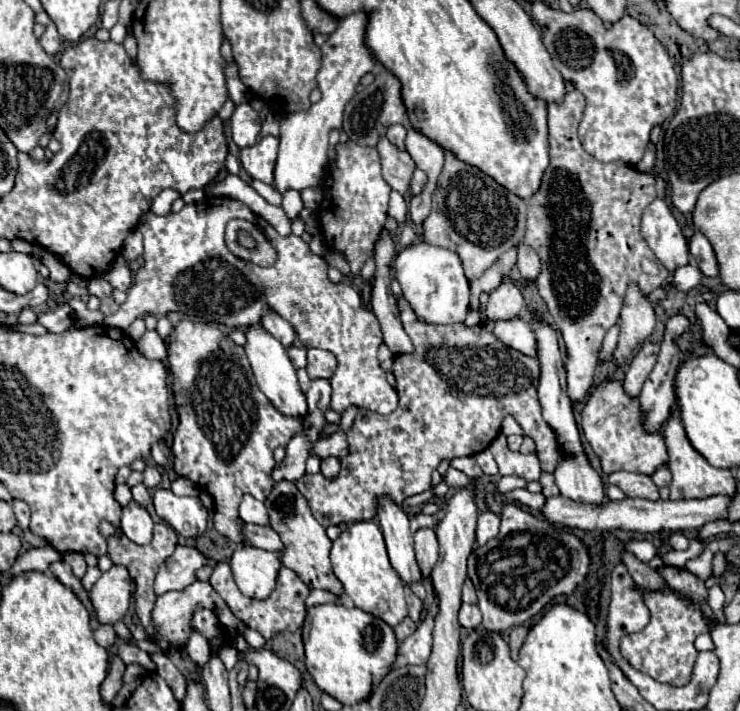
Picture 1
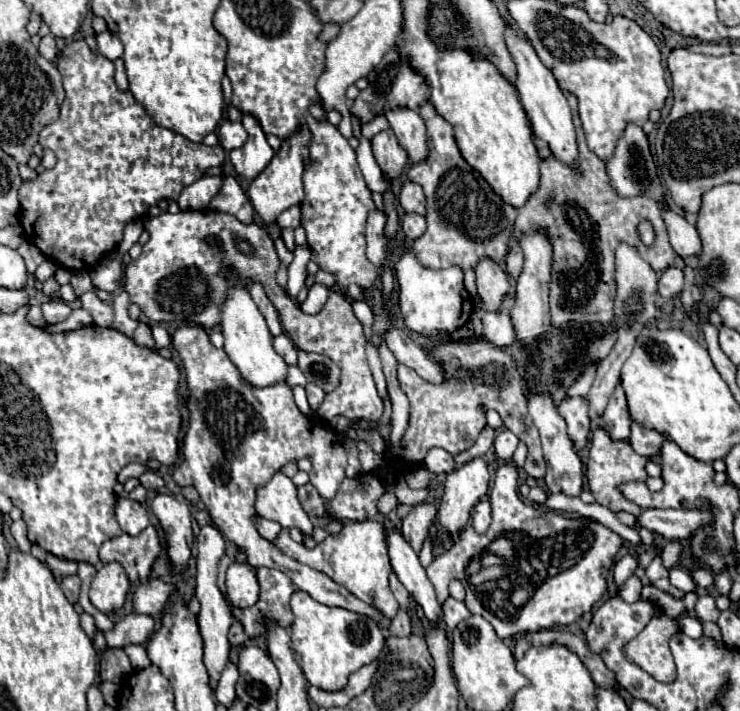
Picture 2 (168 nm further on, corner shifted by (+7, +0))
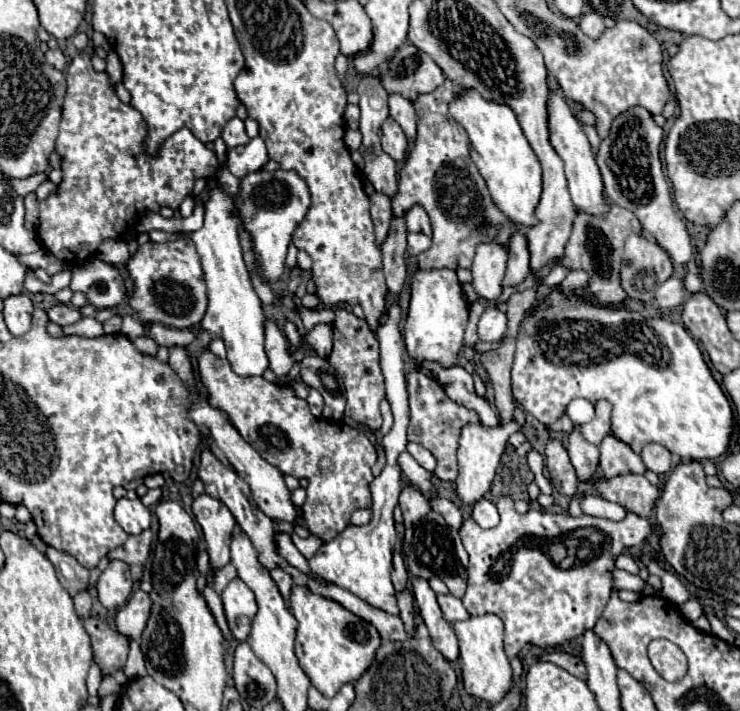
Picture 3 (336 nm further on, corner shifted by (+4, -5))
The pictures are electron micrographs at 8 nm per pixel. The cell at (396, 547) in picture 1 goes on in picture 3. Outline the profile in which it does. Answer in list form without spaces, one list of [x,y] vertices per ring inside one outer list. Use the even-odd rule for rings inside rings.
[[[414,577],[412,591],[414,591],[416,603],[420,607],[420,615],[422,615],[424,623],[426,623],[426,627],[430,631],[434,647],[444,655],[446,661],[450,661],[450,663],[458,661],[458,657],[460,657],[458,639],[454,635],[452,625],[444,619],[444,615],[442,615],[442,611],[438,607],[436,593],[430,589],[428,581],[420,579],[420,577]]]

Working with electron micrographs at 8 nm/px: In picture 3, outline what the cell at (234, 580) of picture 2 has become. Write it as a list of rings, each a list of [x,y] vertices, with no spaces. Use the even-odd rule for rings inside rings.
[[[234,579],[228,583],[228,587],[222,591],[222,603],[228,619],[228,627],[236,641],[246,641],[250,635],[252,619],[258,611],[254,593],[240,581]]]

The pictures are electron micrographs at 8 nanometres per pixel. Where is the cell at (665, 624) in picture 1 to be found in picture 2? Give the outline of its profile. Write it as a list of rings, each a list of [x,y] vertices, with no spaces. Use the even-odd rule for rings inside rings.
[[[659,612],[651,622],[623,646],[623,652],[629,662],[643,668],[659,682],[673,682],[677,676],[675,662],[669,650],[669,640],[681,632],[681,624]]]

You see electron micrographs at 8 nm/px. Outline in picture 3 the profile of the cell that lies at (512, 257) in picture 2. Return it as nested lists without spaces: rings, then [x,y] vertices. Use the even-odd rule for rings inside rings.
[[[522,229],[514,231],[508,243],[508,269],[504,275],[502,285],[504,287],[514,287],[520,285],[528,275],[530,275],[530,251],[528,251],[528,241]]]

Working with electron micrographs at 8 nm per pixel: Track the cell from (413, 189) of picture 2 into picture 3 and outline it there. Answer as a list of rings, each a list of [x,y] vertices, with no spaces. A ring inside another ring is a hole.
[[[414,205],[408,215],[406,215],[406,227],[410,233],[424,233],[428,237],[432,237],[432,227],[428,221],[426,211],[420,205]]]

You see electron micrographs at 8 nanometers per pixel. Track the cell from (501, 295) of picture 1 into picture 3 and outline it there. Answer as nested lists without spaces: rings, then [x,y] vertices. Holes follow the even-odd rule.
[[[480,243],[472,265],[472,285],[480,297],[496,301],[502,293],[502,277],[506,273],[506,247],[500,243]]]

